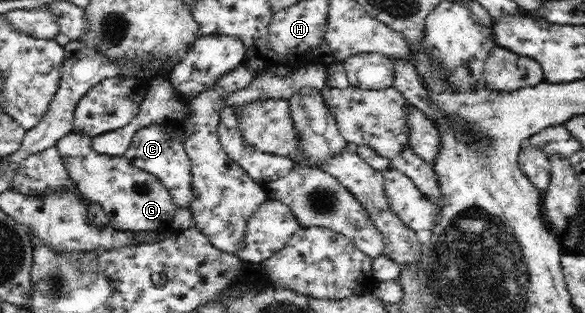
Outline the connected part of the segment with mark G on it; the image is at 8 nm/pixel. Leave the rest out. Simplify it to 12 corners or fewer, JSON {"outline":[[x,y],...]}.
{"outline":[[78,130],[55,150],[114,230],[167,232],[178,206],[157,177]]}

